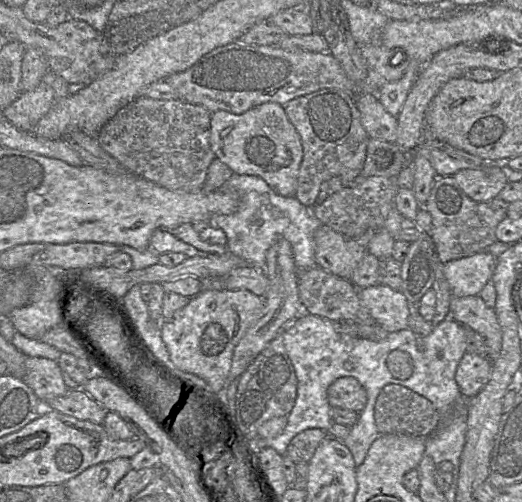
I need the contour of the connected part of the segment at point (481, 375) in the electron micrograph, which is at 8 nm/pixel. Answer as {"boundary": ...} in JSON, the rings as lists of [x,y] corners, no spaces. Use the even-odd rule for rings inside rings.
{"boundary":[[[466,352],[456,369],[455,380],[463,396],[475,397],[489,382],[493,361]]]}

